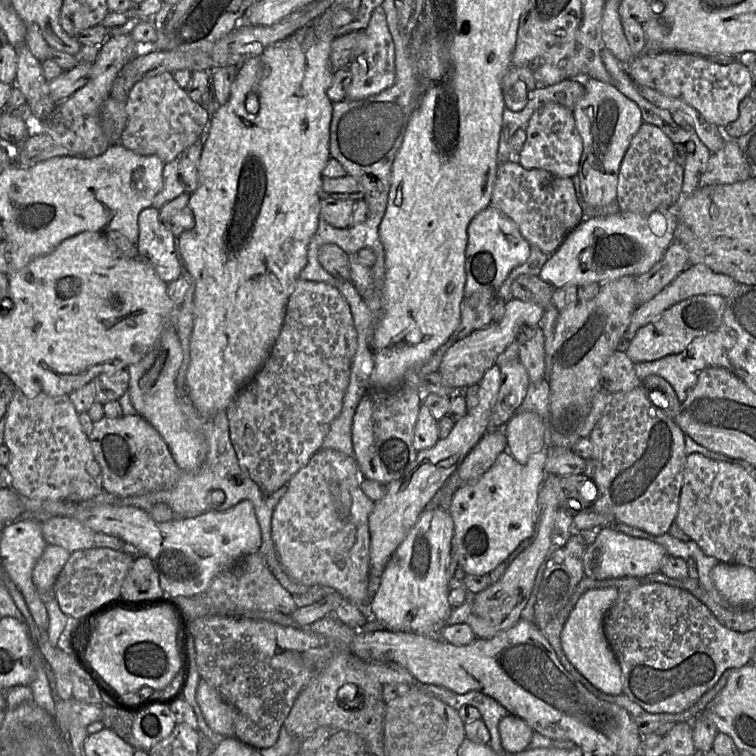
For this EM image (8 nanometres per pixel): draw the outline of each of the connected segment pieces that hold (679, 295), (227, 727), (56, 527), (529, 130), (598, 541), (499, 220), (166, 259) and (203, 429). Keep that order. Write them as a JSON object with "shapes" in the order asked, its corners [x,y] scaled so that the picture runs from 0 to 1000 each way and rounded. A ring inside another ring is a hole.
{"shapes":[[[[930,349],[910,351],[882,380],[861,397],[844,403],[829,440],[843,438],[874,414],[909,394],[922,390],[951,390],[960,394],[976,377],[967,366],[947,361]]],[[[265,899],[259,923],[276,962],[298,975],[308,975],[312,938],[298,929],[288,914],[271,899]]],[[[67,684],[56,692],[62,720],[79,722],[93,731],[124,725],[126,704],[95,684]]],[[[724,136],[704,151],[694,172],[696,185],[684,205],[690,221],[717,224],[743,235],[765,229],[771,192],[758,147],[737,136]]],[[[798,697],[782,706],[780,720],[771,735],[772,759],[786,766],[849,763],[872,757],[881,734],[882,729],[864,716],[828,708],[810,697]]],[[[651,271],[624,288],[618,312],[614,393],[638,384],[652,384],[656,392],[656,385],[676,358],[697,345],[702,324],[690,312],[681,294]]],[[[194,274],[183,286],[184,341],[200,352],[210,366],[225,374],[239,365],[234,316],[212,292],[208,275]]],[[[246,512],[245,517],[237,521],[237,537],[239,544],[247,550],[251,562],[261,570],[265,570],[274,585],[274,602],[265,619],[253,626],[241,624],[233,642],[224,648],[197,651],[173,657],[155,657],[140,649],[135,649],[131,655],[118,661],[120,663],[120,668],[173,669],[197,676],[208,667],[220,667],[229,675],[230,687],[243,687],[257,685],[275,677],[278,673],[304,673],[321,661],[331,661],[336,669],[347,709],[347,720],[341,731],[348,737],[354,751],[373,776],[385,787],[406,783],[410,776],[399,774],[384,765],[372,749],[358,710],[361,676],[370,660],[380,651],[381,642],[374,642],[354,657],[347,653],[341,642],[316,614],[304,582],[303,558],[299,544],[290,544],[283,550],[269,550],[259,542],[250,524],[246,524]],[[283,648],[294,648],[299,656],[298,663],[287,671],[282,671],[278,663],[278,653]]]]}

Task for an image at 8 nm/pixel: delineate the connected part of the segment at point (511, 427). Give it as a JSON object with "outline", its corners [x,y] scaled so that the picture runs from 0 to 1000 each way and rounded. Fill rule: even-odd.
{"outline":[[[689,545],[677,550],[665,563],[671,581],[671,595],[689,614],[721,593],[722,562],[708,545]]]}

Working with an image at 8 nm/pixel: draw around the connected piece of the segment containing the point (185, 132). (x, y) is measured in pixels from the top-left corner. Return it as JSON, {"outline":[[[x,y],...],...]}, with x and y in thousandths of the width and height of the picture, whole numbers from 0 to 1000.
{"outline":[[[218,94],[180,108],[167,131],[168,163],[159,180],[157,190],[184,205],[206,205],[217,216],[234,210],[238,204],[267,181],[270,183],[276,151],[272,143],[255,134],[246,119],[230,106],[226,95]]]}

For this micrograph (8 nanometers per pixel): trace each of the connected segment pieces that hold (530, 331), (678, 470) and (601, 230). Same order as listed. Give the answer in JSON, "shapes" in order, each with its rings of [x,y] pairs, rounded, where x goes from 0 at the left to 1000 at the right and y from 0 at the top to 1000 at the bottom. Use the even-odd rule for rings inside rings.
{"shapes":[[[[713,431],[692,435],[683,447],[687,476],[698,492],[700,508],[721,503],[721,444]]],[[[845,509],[833,517],[810,520],[808,526],[802,536],[794,554],[780,574],[780,582],[786,589],[786,603],[783,607],[787,611],[787,626],[784,630],[784,636],[791,646],[791,657],[784,664],[780,673],[788,679],[802,683],[806,688],[811,689],[812,693],[829,693],[865,709],[873,709],[884,705],[888,694],[894,687],[898,672],[906,612],[910,603],[906,595],[906,577],[907,575],[889,553],[882,550],[877,542],[862,534],[856,524],[853,513],[849,509]]],[[[894,275],[872,276],[858,283],[817,280],[800,287],[774,287],[726,339],[713,366],[734,381],[749,376],[798,376],[824,365],[844,365],[858,358],[892,319]]]]}

